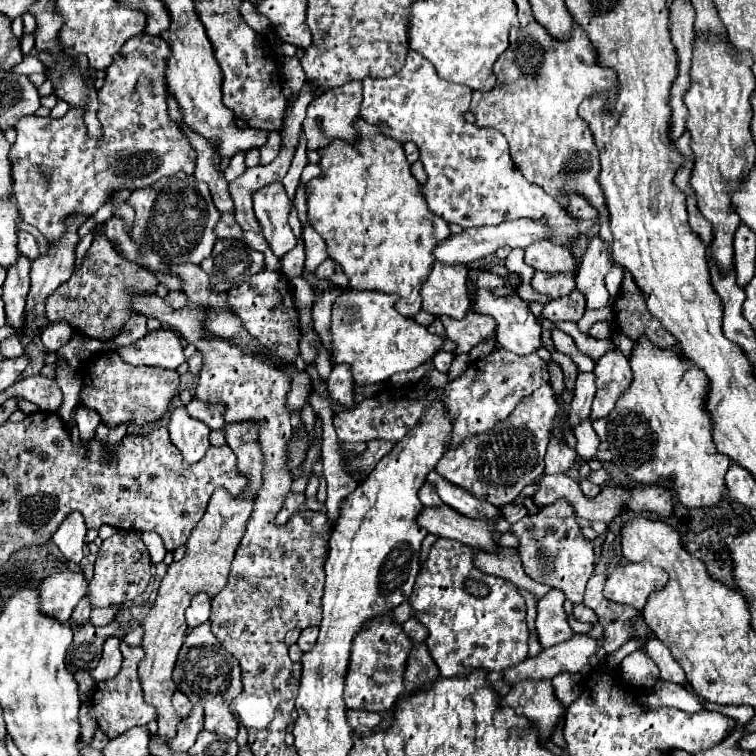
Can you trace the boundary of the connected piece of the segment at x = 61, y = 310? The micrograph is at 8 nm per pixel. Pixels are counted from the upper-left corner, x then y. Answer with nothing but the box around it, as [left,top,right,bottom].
[44,234,158,340]

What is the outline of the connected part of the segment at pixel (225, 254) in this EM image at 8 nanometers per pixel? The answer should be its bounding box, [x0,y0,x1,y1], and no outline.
[200,240,264,292]

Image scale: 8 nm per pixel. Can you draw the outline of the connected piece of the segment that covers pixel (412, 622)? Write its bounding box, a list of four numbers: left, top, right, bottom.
[401,618,428,642]

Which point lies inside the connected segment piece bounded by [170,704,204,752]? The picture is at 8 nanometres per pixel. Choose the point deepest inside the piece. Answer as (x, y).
(188, 729)

